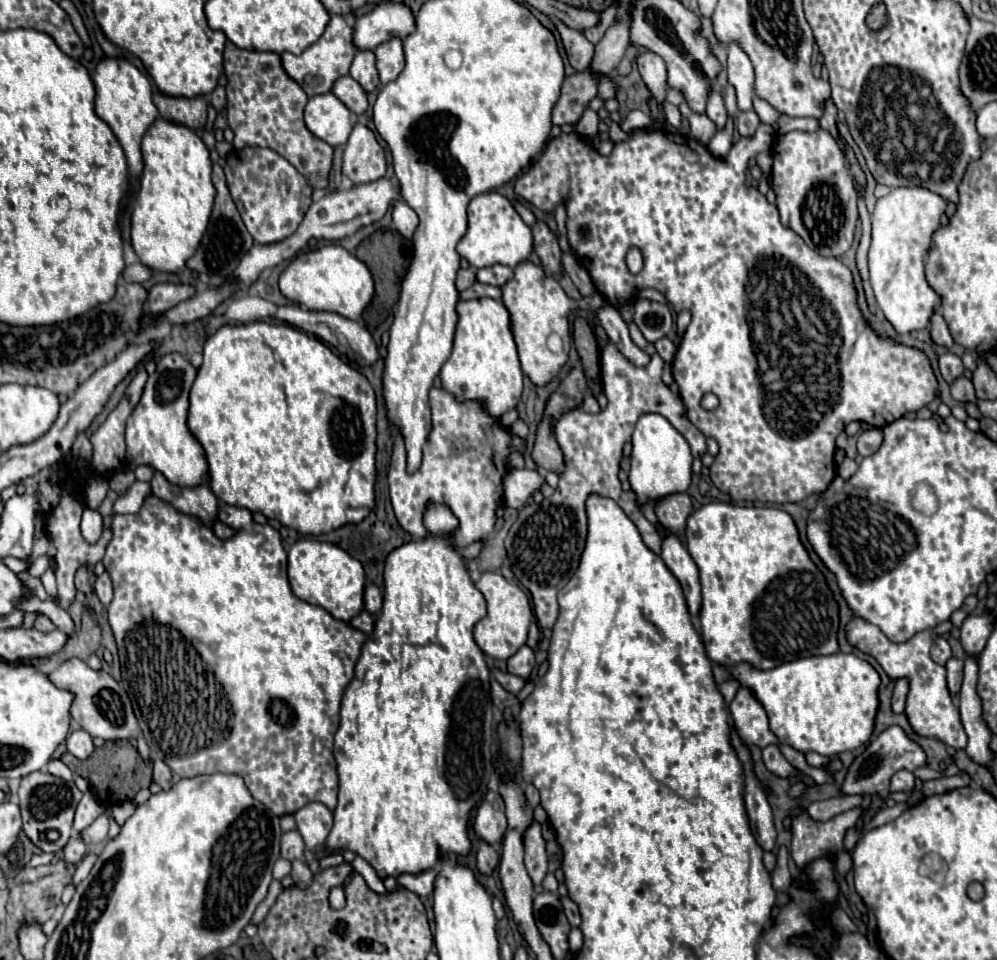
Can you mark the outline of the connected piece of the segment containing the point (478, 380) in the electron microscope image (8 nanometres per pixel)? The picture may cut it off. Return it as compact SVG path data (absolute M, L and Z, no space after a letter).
M468 299L458 301L458 327L454 333L454 349L440 369L442 387L458 399L482 399L488 413L500 417L512 409L522 395L522 369L516 353L510 313L502 301Z

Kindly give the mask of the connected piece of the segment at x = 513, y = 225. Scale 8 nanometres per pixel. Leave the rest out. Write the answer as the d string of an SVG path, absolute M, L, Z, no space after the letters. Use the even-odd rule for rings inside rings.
M488 191L488 193L476 195L470 201L470 207L468 207L468 231L458 243L458 253L472 267L478 269L476 277L478 277L480 283L498 285L498 287L508 283L508 279L512 279L512 275L514 275L512 267L520 265L522 261L526 261L530 257L532 243L534 243L532 241L532 231L522 221L522 217L514 209L510 199L506 199L504 195L500 195L496 191ZM504 265L508 265L508 267L504 267ZM480 267L484 267L484 269L480 269Z

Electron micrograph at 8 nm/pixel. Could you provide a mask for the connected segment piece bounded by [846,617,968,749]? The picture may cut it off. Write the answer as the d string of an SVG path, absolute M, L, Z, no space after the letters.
M854 617L846 625L846 635L854 647L872 655L892 679L900 679L900 677L910 679L910 691L908 691L908 699L906 699L906 715L910 719L910 725L916 729L916 733L920 733L924 737L936 737L954 749L966 747L968 737L964 735L964 727L960 727L960 711L954 705L952 695L948 691L946 669L930 659L930 647L934 641L930 631L920 631L904 643L892 643L876 625L868 623L866 619Z

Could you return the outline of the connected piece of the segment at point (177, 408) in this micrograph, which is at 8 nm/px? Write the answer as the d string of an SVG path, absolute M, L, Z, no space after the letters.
M170 353L158 361L156 373L148 377L142 399L126 423L126 445L128 445L126 463L130 469L136 469L138 465L148 465L154 471L160 471L166 479L172 479L172 483L180 483L180 487L196 487L196 483L204 483L204 479L208 477L206 455L204 455L202 445L192 435L192 431L188 429L188 423L186 423L188 407L190 407L188 395L190 395L194 377L196 377L196 369L180 353Z

